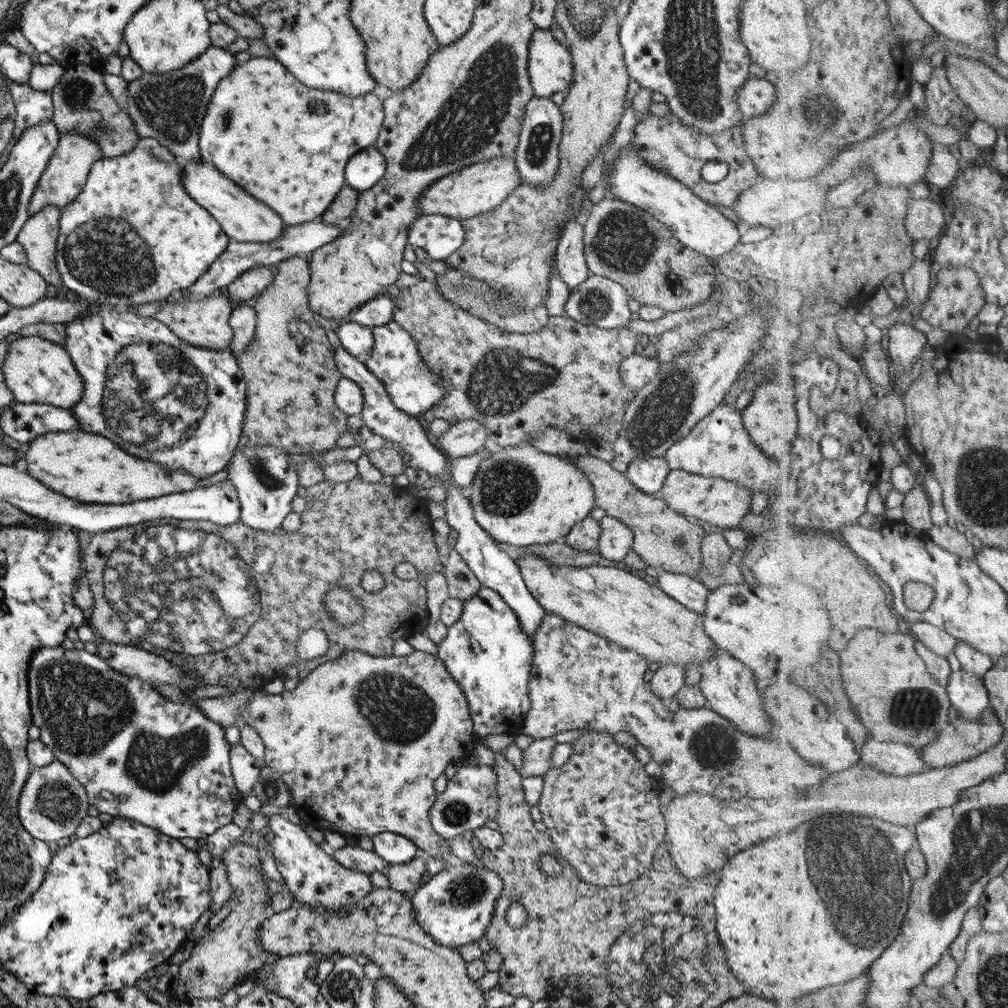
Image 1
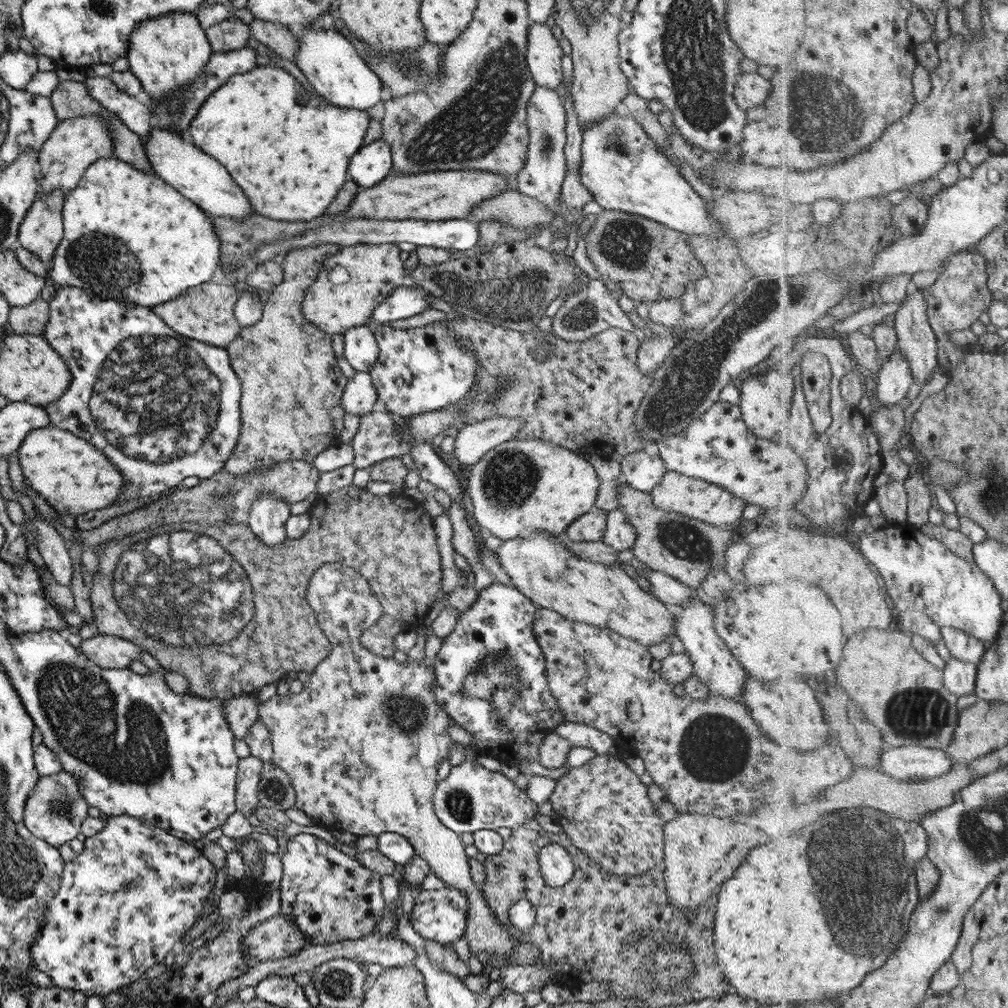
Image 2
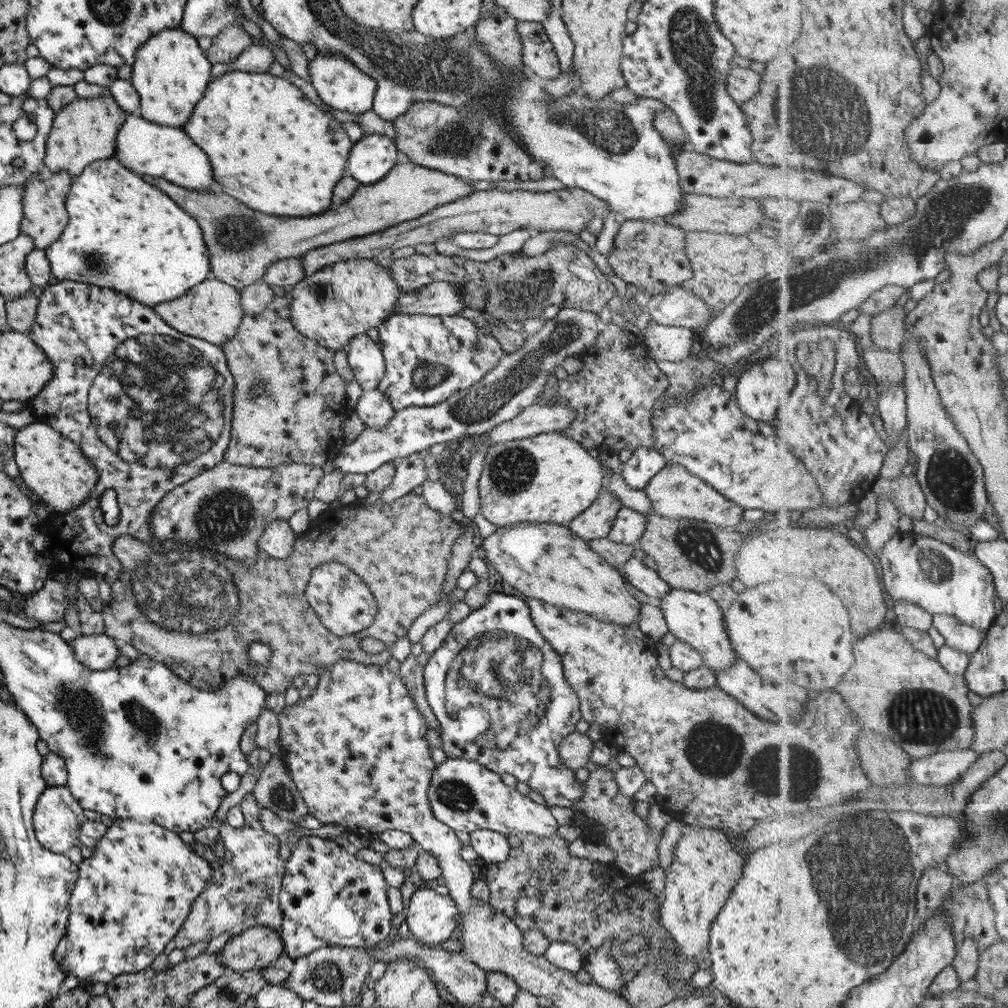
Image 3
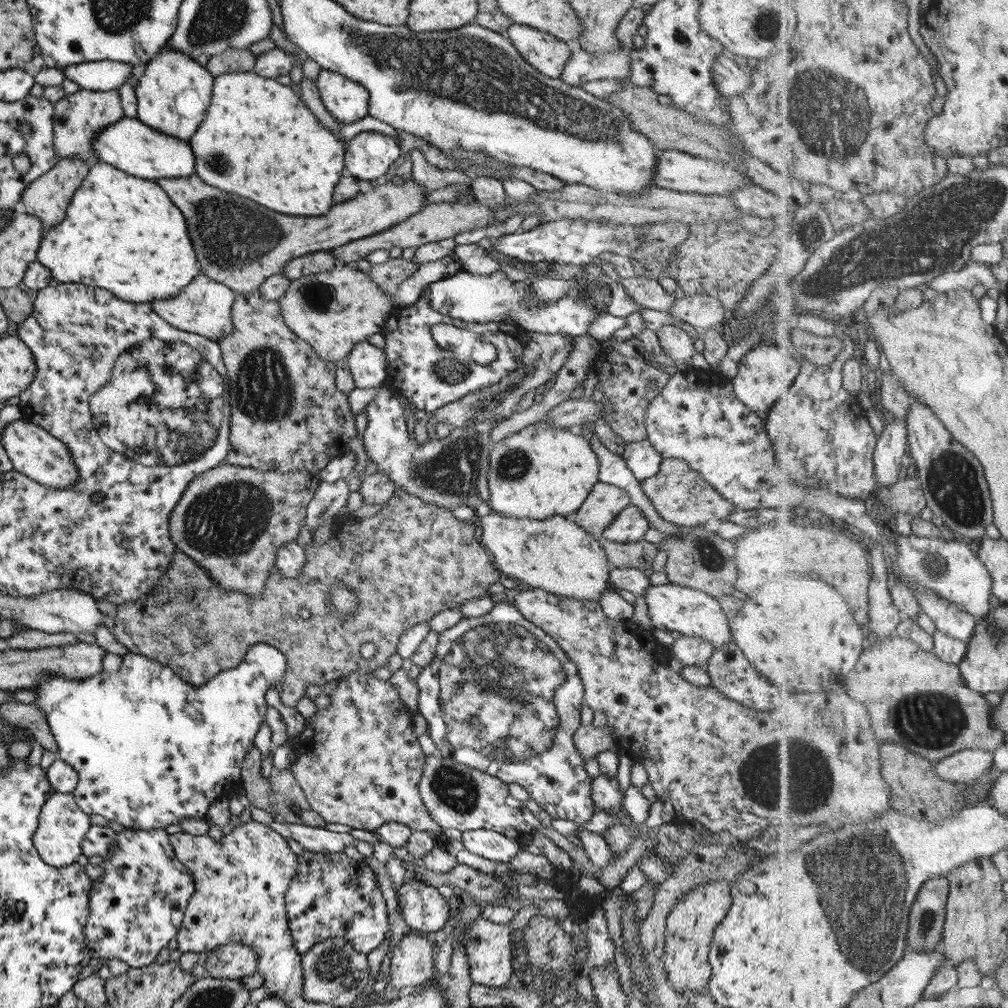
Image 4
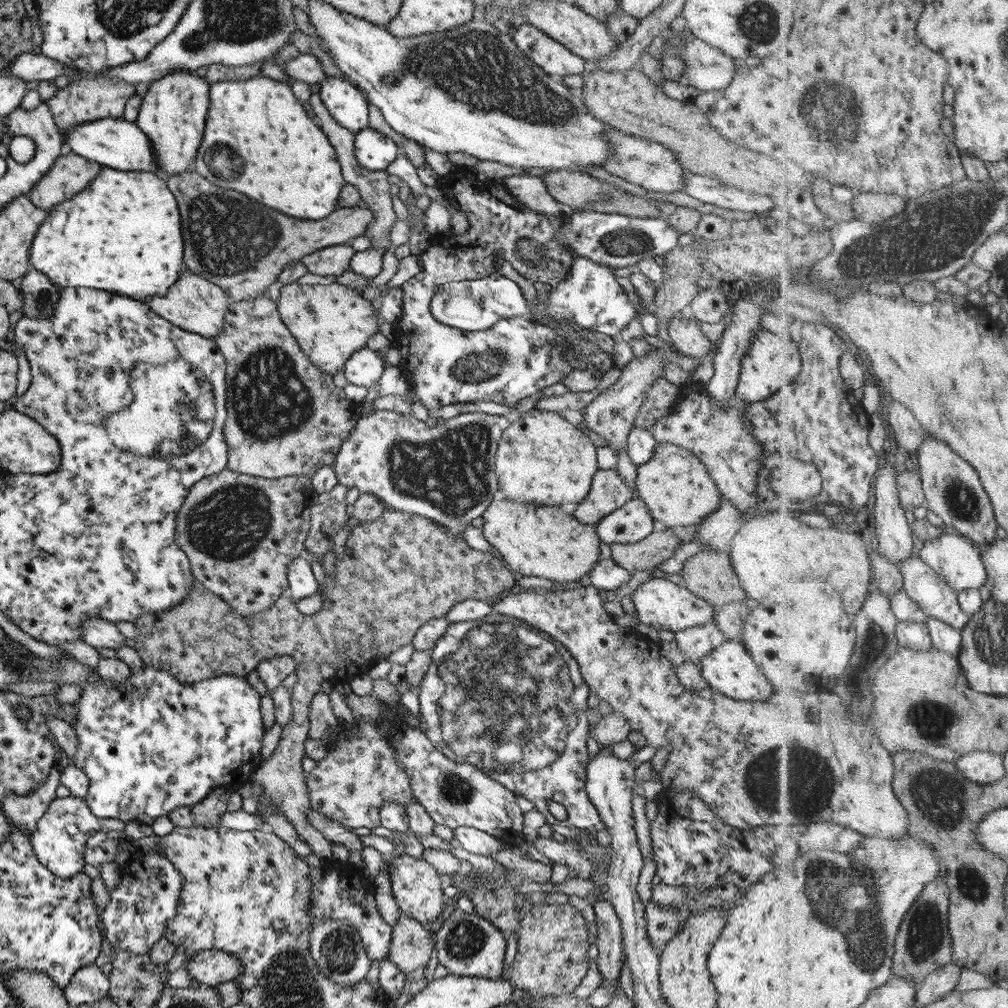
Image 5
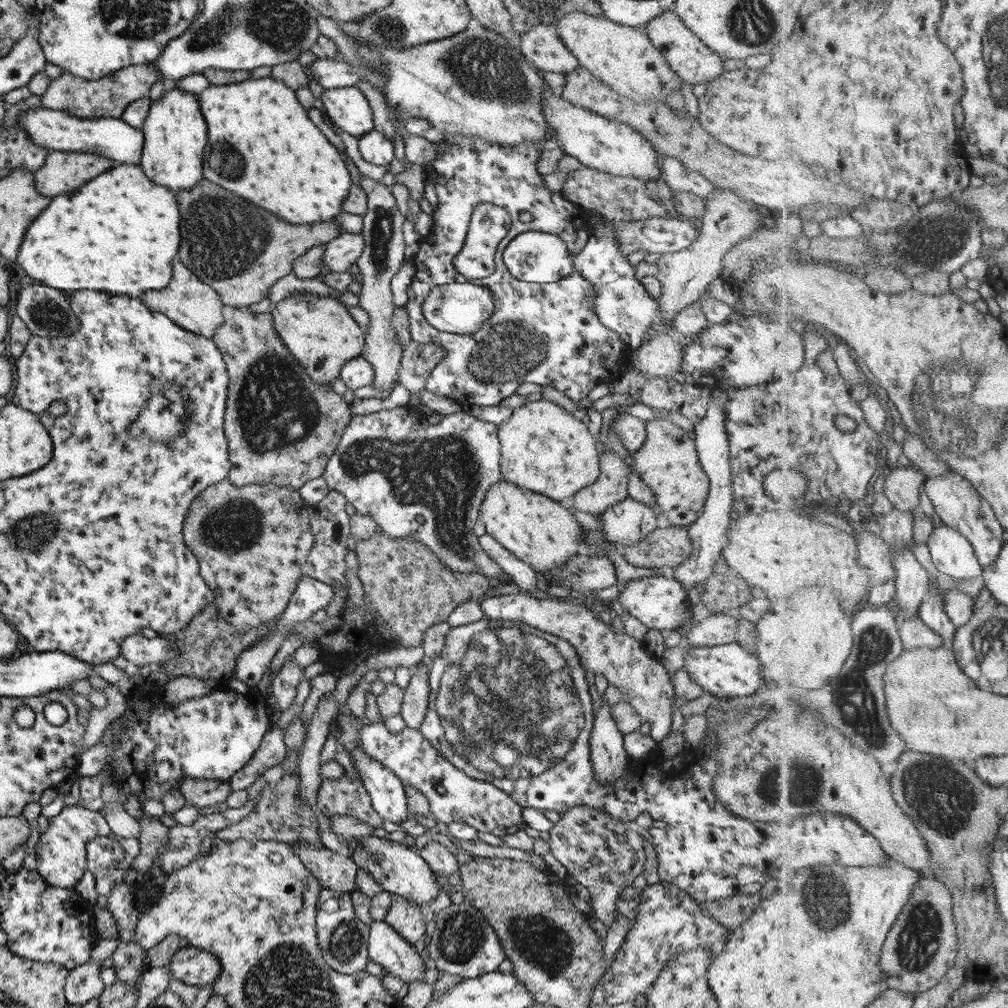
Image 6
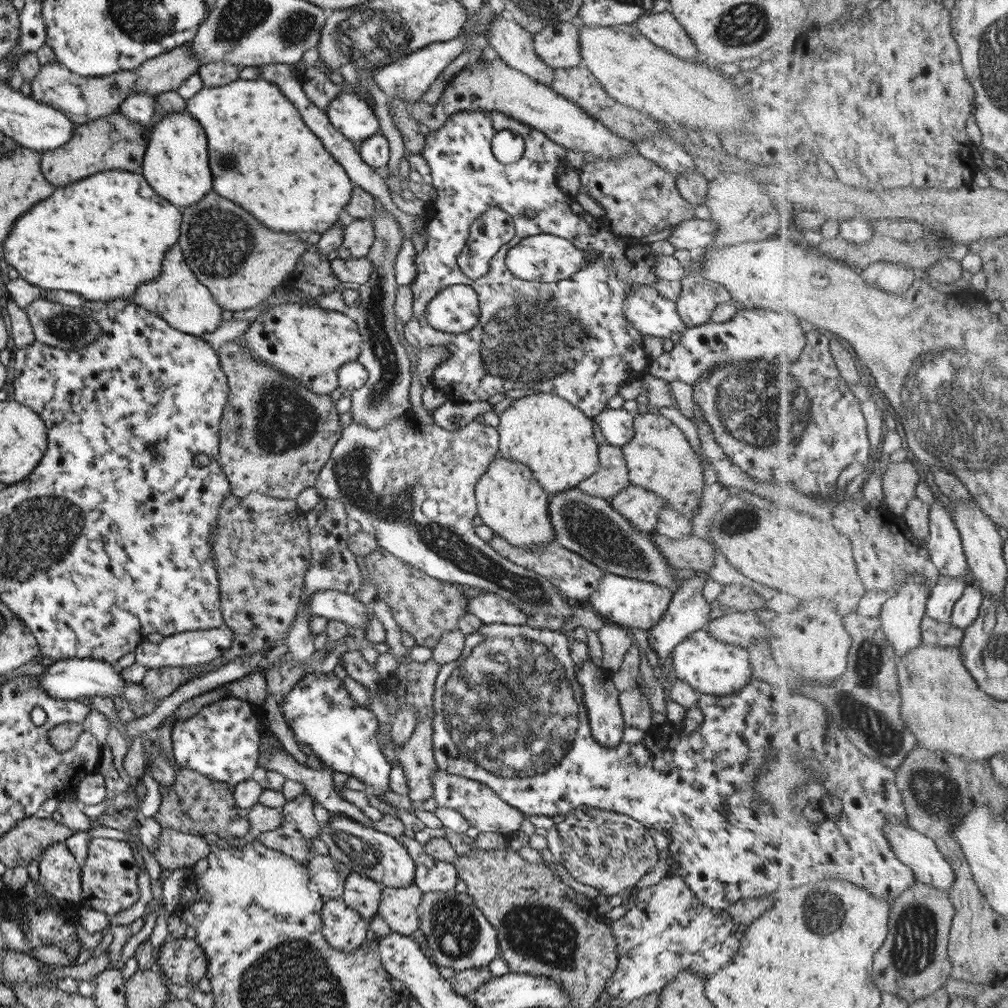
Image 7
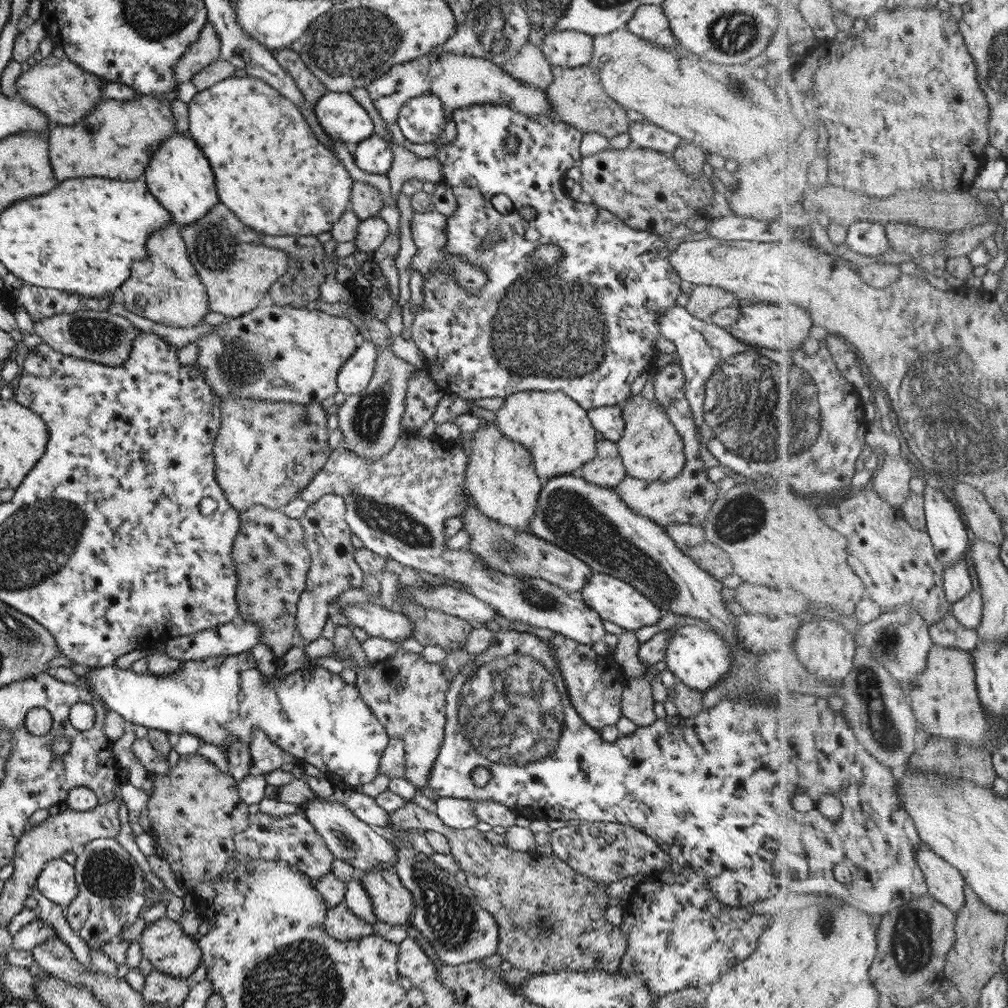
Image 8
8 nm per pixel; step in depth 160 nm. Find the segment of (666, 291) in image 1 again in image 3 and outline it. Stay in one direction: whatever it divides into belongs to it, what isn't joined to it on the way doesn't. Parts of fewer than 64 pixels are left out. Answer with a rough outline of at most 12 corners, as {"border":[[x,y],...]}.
{"border":[[619,225],[614,275],[656,296],[691,278],[683,229]]}

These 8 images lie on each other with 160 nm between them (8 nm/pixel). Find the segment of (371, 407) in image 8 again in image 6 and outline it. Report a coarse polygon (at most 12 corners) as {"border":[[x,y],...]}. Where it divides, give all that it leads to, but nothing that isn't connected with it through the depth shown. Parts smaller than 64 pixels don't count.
{"border":[[361,175],[364,247],[354,262],[367,312],[361,356],[373,388],[398,383],[391,277],[405,217],[390,189]]}

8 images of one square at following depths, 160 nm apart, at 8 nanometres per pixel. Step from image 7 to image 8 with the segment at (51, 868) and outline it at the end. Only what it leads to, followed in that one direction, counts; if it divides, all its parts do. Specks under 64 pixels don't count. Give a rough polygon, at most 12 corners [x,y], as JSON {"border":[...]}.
{"border":[[47,861],[35,880],[41,896],[65,908],[78,892],[74,868]]}

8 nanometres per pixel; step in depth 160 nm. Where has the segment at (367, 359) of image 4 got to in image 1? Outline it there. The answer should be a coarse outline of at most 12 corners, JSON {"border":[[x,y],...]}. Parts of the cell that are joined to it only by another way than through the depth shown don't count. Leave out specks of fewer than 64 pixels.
{"border":[[353,321],[335,331],[339,344],[364,363],[373,349],[371,329]]}

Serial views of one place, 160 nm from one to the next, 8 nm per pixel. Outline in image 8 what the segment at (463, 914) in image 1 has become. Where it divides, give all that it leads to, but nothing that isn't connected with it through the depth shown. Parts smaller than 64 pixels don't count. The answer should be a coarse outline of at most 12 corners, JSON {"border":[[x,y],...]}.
{"border":[[324,798],[300,805],[333,858],[356,873],[394,872],[395,849]]}

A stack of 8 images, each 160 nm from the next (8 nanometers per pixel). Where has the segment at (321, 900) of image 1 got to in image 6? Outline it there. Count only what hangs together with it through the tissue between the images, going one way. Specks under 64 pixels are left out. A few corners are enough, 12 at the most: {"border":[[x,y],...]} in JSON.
{"border":[[371,921],[368,959],[403,982],[423,978],[414,948],[384,921]]}

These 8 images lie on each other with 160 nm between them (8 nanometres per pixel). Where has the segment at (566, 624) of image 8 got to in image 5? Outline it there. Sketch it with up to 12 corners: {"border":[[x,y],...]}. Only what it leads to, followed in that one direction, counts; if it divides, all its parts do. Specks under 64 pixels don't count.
{"border":[[362,414],[337,483],[462,535],[505,416]]}

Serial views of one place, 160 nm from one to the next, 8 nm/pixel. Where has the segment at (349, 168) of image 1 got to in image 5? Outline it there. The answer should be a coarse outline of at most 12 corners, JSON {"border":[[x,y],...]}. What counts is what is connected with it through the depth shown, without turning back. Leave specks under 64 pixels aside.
{"border":[[373,129],[354,133],[361,168],[384,170],[398,147]]}

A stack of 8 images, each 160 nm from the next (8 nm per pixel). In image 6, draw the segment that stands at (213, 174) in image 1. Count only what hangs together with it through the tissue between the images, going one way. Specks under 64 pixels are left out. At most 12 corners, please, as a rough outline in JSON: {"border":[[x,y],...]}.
{"border":[[39,106],[17,121],[49,151],[140,160],[142,132],[120,118]]}

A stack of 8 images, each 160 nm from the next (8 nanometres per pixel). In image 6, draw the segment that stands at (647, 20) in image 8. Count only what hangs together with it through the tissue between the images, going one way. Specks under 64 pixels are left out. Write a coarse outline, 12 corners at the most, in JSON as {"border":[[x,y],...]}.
{"border":[[675,15],[642,26],[669,68],[691,86],[723,72],[722,58]]}

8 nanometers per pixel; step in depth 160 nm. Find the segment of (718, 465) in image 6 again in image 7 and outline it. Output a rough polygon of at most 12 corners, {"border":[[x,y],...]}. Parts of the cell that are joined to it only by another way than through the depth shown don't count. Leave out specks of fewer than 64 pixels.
{"border":[[689,577],[661,620],[646,630],[648,648],[667,658],[709,622],[703,579]]}

